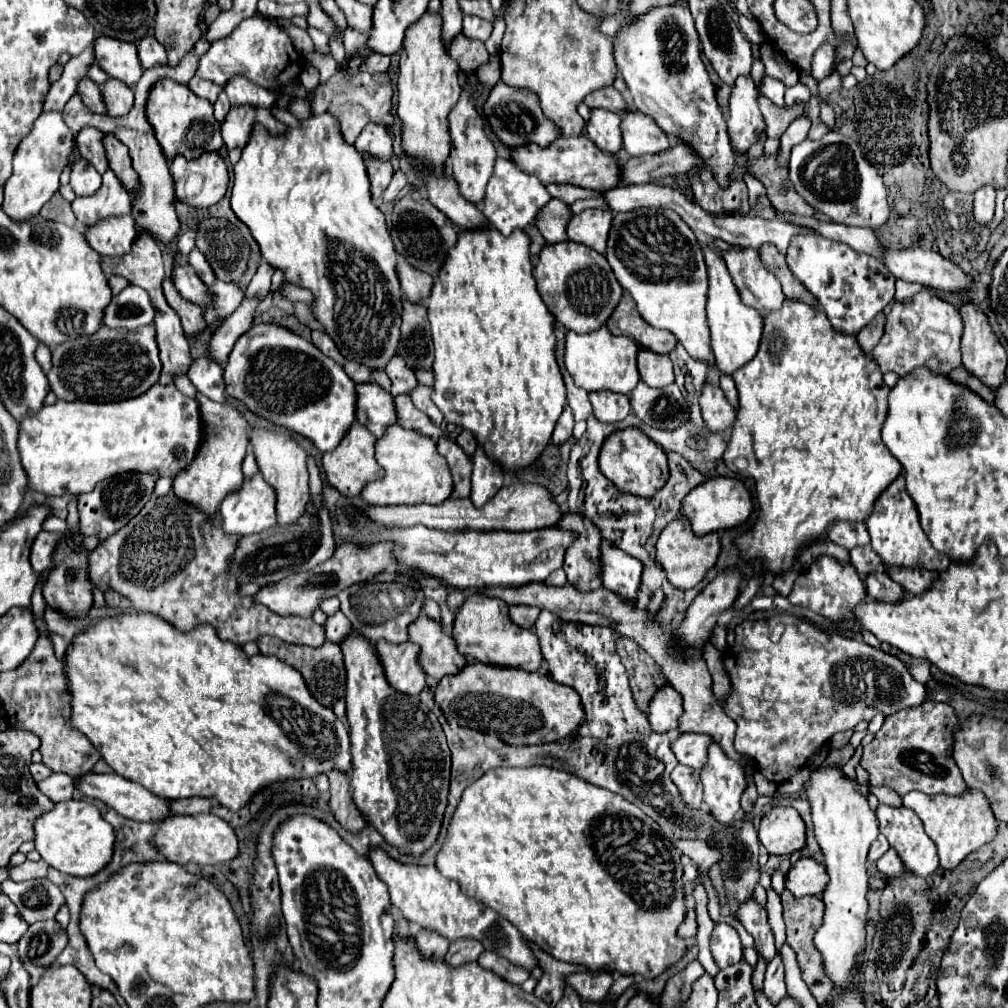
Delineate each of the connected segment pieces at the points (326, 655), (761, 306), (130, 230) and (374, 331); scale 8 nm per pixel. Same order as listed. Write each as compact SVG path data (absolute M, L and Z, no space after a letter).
M259 637L259 639L257 639L257 645L259 645L259 651L261 651L261 653L265 653L265 655L275 655L275 657L277 657L277 659L281 659L283 663L289 663L291 667L295 667L295 669L303 675L303 679L305 679L305 683L307 683L307 687L309 687L311 695L313 695L315 699L323 699L323 705L325 705L325 707L333 707L333 705L335 705L335 701L339 701L339 699L345 695L345 681L347 681L347 673L345 673L343 655L341 655L341 649L339 649L339 645L337 645L337 643L325 641L321 647L311 649L311 647L287 645L287 643L283 643L281 639L275 639L275 637Z
M733 245L723 255L739 293L745 303L751 303L757 311L775 311L783 305L783 291L779 279L769 273L757 249Z
M131 215L127 217L107 217L97 221L93 227L87 227L85 239L101 257L125 255L131 251L135 231L135 221Z
M331 113L313 115L301 119L297 127L287 127L283 135L271 135L263 125L255 123L233 173L231 207L251 229L263 259L275 269L283 269L289 283L313 291L313 313L347 361L363 363L371 371L383 369L387 359L397 353L399 343L403 305L395 271L397 257L385 217L371 199L363 157L353 145L345 143L339 119Z

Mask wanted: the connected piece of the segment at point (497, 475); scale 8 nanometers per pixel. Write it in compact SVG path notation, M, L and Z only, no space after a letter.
M477 447L473 455L473 473L471 473L471 499L477 507L487 503L505 483L505 471L499 463L491 461L483 447Z

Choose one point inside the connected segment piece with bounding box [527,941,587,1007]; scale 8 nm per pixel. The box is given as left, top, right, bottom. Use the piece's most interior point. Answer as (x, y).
(550, 988)

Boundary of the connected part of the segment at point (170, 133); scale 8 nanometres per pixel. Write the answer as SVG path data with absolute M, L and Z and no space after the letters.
M163 79L151 89L147 101L147 119L153 125L159 145L163 147L167 159L175 159L177 155L195 159L203 153L213 153L223 147L221 127L219 121L215 121L211 107L213 105L205 99L191 95L191 91L187 91L187 85L175 83L171 79Z

